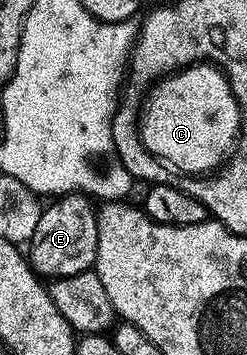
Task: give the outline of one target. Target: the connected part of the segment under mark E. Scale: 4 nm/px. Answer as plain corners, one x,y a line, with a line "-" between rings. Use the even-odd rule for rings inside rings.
68,192
52,199
44,207
41,222
37,222
37,230
33,230
33,238
29,242
31,269
43,278
72,276
88,271
94,265
97,254
98,225
96,205
86,195

